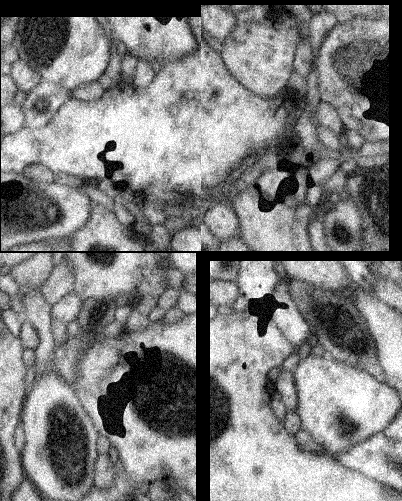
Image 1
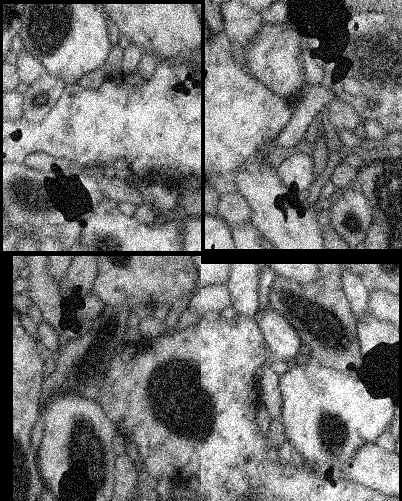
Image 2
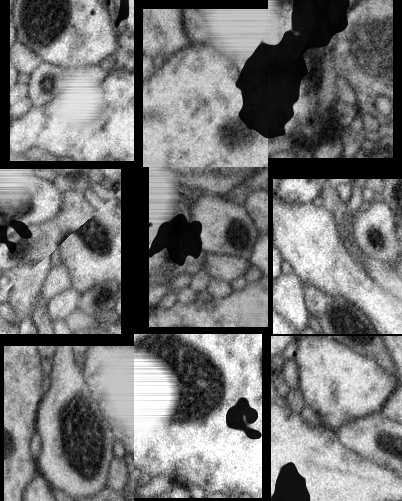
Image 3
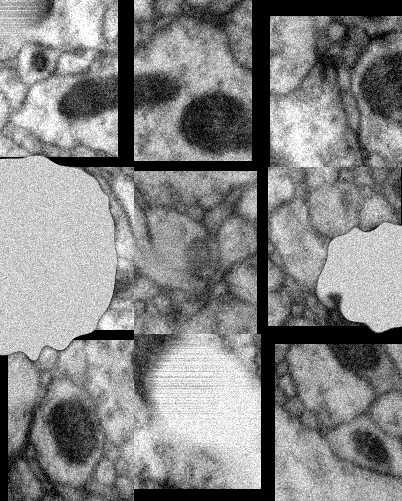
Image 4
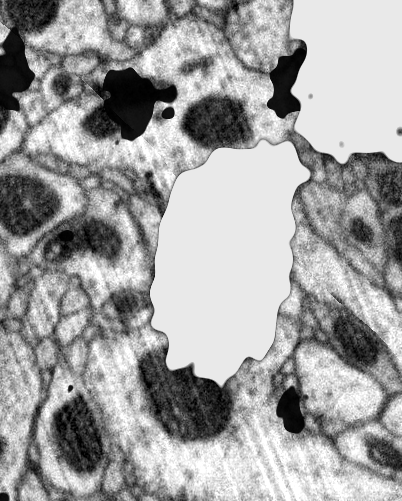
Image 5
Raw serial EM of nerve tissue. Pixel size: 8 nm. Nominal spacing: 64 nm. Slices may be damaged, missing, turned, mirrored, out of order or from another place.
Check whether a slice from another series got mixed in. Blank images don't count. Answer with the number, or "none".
none

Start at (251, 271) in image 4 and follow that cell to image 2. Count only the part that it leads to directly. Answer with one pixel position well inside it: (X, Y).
(282, 339)

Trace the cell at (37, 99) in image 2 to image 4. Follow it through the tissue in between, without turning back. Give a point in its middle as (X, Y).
(35, 63)

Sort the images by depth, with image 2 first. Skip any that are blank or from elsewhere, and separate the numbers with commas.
2, 1, 3, 5, 4

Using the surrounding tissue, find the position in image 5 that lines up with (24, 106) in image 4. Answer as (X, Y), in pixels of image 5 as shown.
(51, 125)

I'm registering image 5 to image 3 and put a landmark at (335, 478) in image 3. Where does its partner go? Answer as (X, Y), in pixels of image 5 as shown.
(336, 493)

